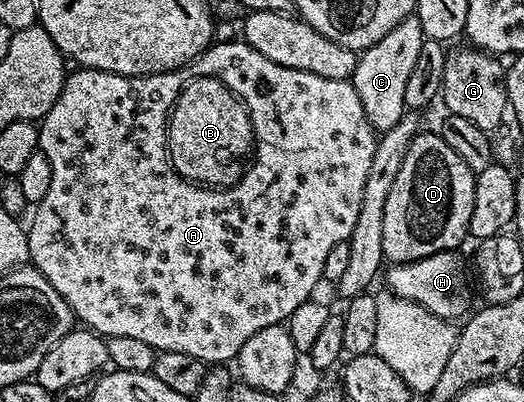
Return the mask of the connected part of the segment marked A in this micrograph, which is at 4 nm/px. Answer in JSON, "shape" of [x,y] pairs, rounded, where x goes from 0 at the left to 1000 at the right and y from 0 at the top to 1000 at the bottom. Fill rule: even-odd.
{"shape":[[[462,100],[416,104],[397,114],[363,164],[347,164],[338,177],[340,189],[332,182],[252,189],[172,169],[137,172],[116,219],[116,239],[109,239],[109,259],[101,259],[101,269],[94,269],[90,286],[73,306],[74,373],[90,388],[101,418],[101,450],[94,455],[94,478],[86,478],[86,498],[65,515],[59,562],[50,565],[57,659],[69,662],[94,706],[116,726],[137,784],[149,799],[153,791],[164,818],[204,841],[248,836],[254,846],[284,856],[298,876],[353,876],[353,886],[376,886],[376,896],[397,905],[433,905],[439,891],[441,898],[454,893],[468,846],[475,846],[483,826],[546,803],[561,771],[599,734],[594,729],[601,721],[601,699],[607,704],[616,689],[620,637],[628,637],[628,624],[641,607],[662,600],[674,577],[674,557],[681,557],[681,527],[689,527],[689,478],[697,468],[697,438],[704,438],[704,408],[712,398],[719,351],[700,306],[697,269],[689,269],[689,239],[681,239],[677,211],[668,199],[616,199],[613,189],[597,189],[597,179],[521,159],[521,149],[498,139],[490,119]],[[366,187],[422,199],[471,261],[487,331],[483,400],[466,420],[464,440],[443,463],[397,468],[359,453],[330,420],[326,393],[319,386],[319,299],[338,239],[349,226],[351,199]],[[616,234],[628,251],[639,254],[639,264],[616,264]]]}

